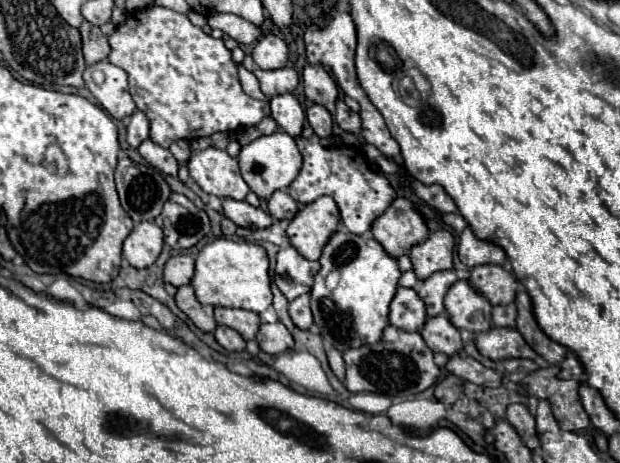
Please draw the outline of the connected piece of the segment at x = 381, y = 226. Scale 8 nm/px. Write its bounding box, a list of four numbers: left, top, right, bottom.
[372,198,428,258]

